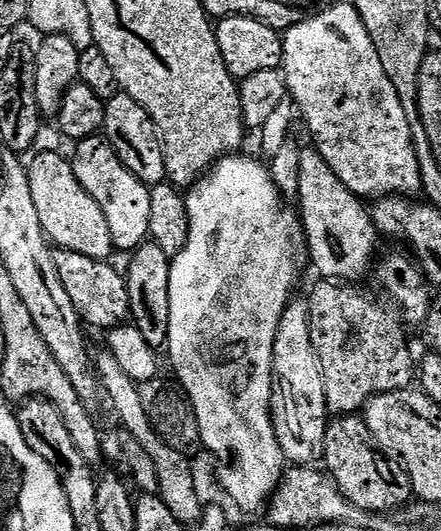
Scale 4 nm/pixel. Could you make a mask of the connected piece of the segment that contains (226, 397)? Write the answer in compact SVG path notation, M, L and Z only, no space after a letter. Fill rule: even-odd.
M243 154L223 156L197 184L185 193L186 209L188 210L188 242L184 250L170 261L170 277L168 278L168 338L165 347L170 348L170 364L174 367L173 375L187 400L194 407L194 417L198 423L198 439L201 447L206 447L218 459L218 480L224 491L230 495L230 500L238 508L246 512L254 512L265 505L269 497L274 495L279 480L282 479L288 461L282 452L278 435L274 432L274 418L272 415L272 401L274 399L274 339L276 330L280 326L280 318L284 314L286 305L295 295L294 287L298 284L298 271L308 264L308 249L306 237L302 231L302 221L299 213L293 207L282 205L283 195L277 184L270 176L269 167L265 163L253 160Z

